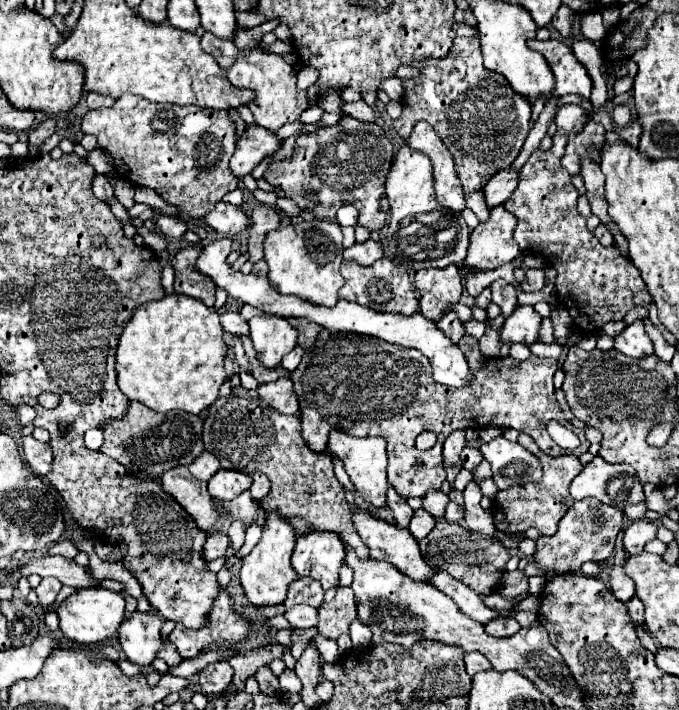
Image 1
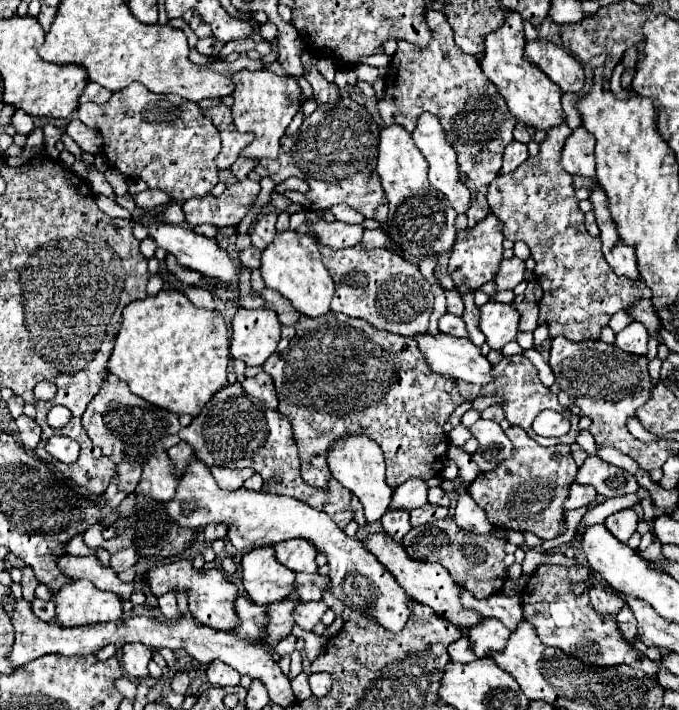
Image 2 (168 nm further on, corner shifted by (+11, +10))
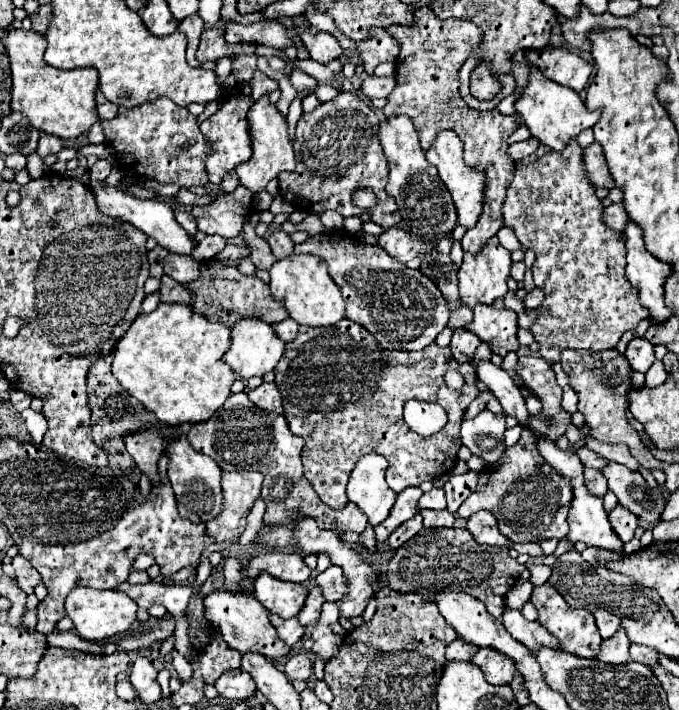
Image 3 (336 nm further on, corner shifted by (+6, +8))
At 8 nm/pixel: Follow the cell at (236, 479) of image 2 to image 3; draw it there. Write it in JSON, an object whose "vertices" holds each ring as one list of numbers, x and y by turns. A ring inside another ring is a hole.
{"vertices":[[222,472,224,506,218,518,206,524,206,532,216,542,240,538,246,526,246,516,260,496,262,474,260,472]]}

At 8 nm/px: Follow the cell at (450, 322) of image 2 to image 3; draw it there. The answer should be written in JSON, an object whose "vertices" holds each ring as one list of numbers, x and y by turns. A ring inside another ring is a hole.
{"vertices":[[458,328,452,334,450,350,452,350,454,358,462,364,462,362,470,362,474,358,474,352,476,352,478,344,480,344,478,336,474,336,472,332,466,332,466,328]]}

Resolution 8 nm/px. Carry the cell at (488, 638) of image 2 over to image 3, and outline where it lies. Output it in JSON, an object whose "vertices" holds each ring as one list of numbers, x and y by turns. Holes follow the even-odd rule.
{"vertices":[[480,648,476,656,472,658,476,666,482,668,486,680,490,684,508,684,514,676,514,662,508,656,502,656,502,652,494,652,492,648]]}

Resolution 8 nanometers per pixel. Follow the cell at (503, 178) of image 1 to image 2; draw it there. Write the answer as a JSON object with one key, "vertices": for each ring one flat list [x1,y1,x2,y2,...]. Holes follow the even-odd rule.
{"vertices":[[517,140,509,142,509,146,505,148,505,164,503,164,503,168,501,168,501,174,513,172,513,170,515,170,519,164,523,164,527,158,529,158,529,152,527,152,527,146,525,146,525,144,521,144,521,142,517,142]]}

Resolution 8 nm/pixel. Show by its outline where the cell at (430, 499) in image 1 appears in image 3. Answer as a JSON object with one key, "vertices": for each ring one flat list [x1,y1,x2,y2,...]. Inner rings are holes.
{"vertices":[[410,486,410,488,404,488,398,498,396,498,396,504,394,508,390,510,390,516,378,524,374,530,376,530,376,538,378,542,384,542,388,540,388,536,402,524,406,522,408,518,412,518,416,512,418,512,418,500,422,496,422,490,418,486]]}

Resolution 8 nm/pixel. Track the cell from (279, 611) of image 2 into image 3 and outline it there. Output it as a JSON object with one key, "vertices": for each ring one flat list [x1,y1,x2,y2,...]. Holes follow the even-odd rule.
{"vertices":[[312,588,308,592,308,598,306,598,306,604,302,606,302,612,296,616,298,622,302,626,308,626,308,624,314,624,320,616,320,606,324,604,324,598,320,594,320,588]]}

